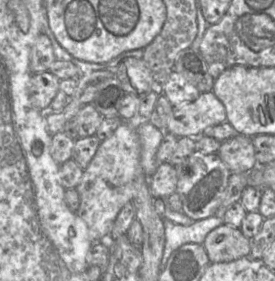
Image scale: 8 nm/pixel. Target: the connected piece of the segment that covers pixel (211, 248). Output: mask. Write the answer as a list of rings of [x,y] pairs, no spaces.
[[[223,223],[207,234],[202,245],[211,263],[230,262],[250,256],[251,239],[245,237],[239,228]]]

